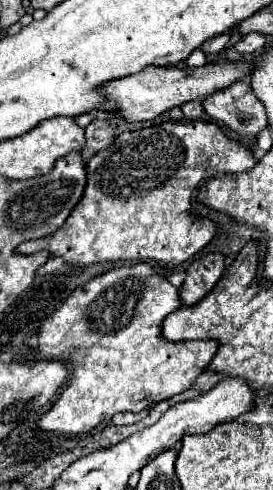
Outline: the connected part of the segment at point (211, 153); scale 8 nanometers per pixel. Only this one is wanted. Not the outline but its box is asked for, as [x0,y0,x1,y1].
[17,120,257,268]

